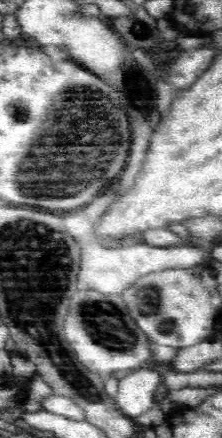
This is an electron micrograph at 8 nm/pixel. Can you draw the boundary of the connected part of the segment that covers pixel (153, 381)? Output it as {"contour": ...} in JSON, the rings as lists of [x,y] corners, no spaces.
{"contour":[[[147,367],[135,369],[121,377],[113,395],[116,408],[129,418],[141,417],[153,404],[153,395],[159,384],[159,373]]]}

